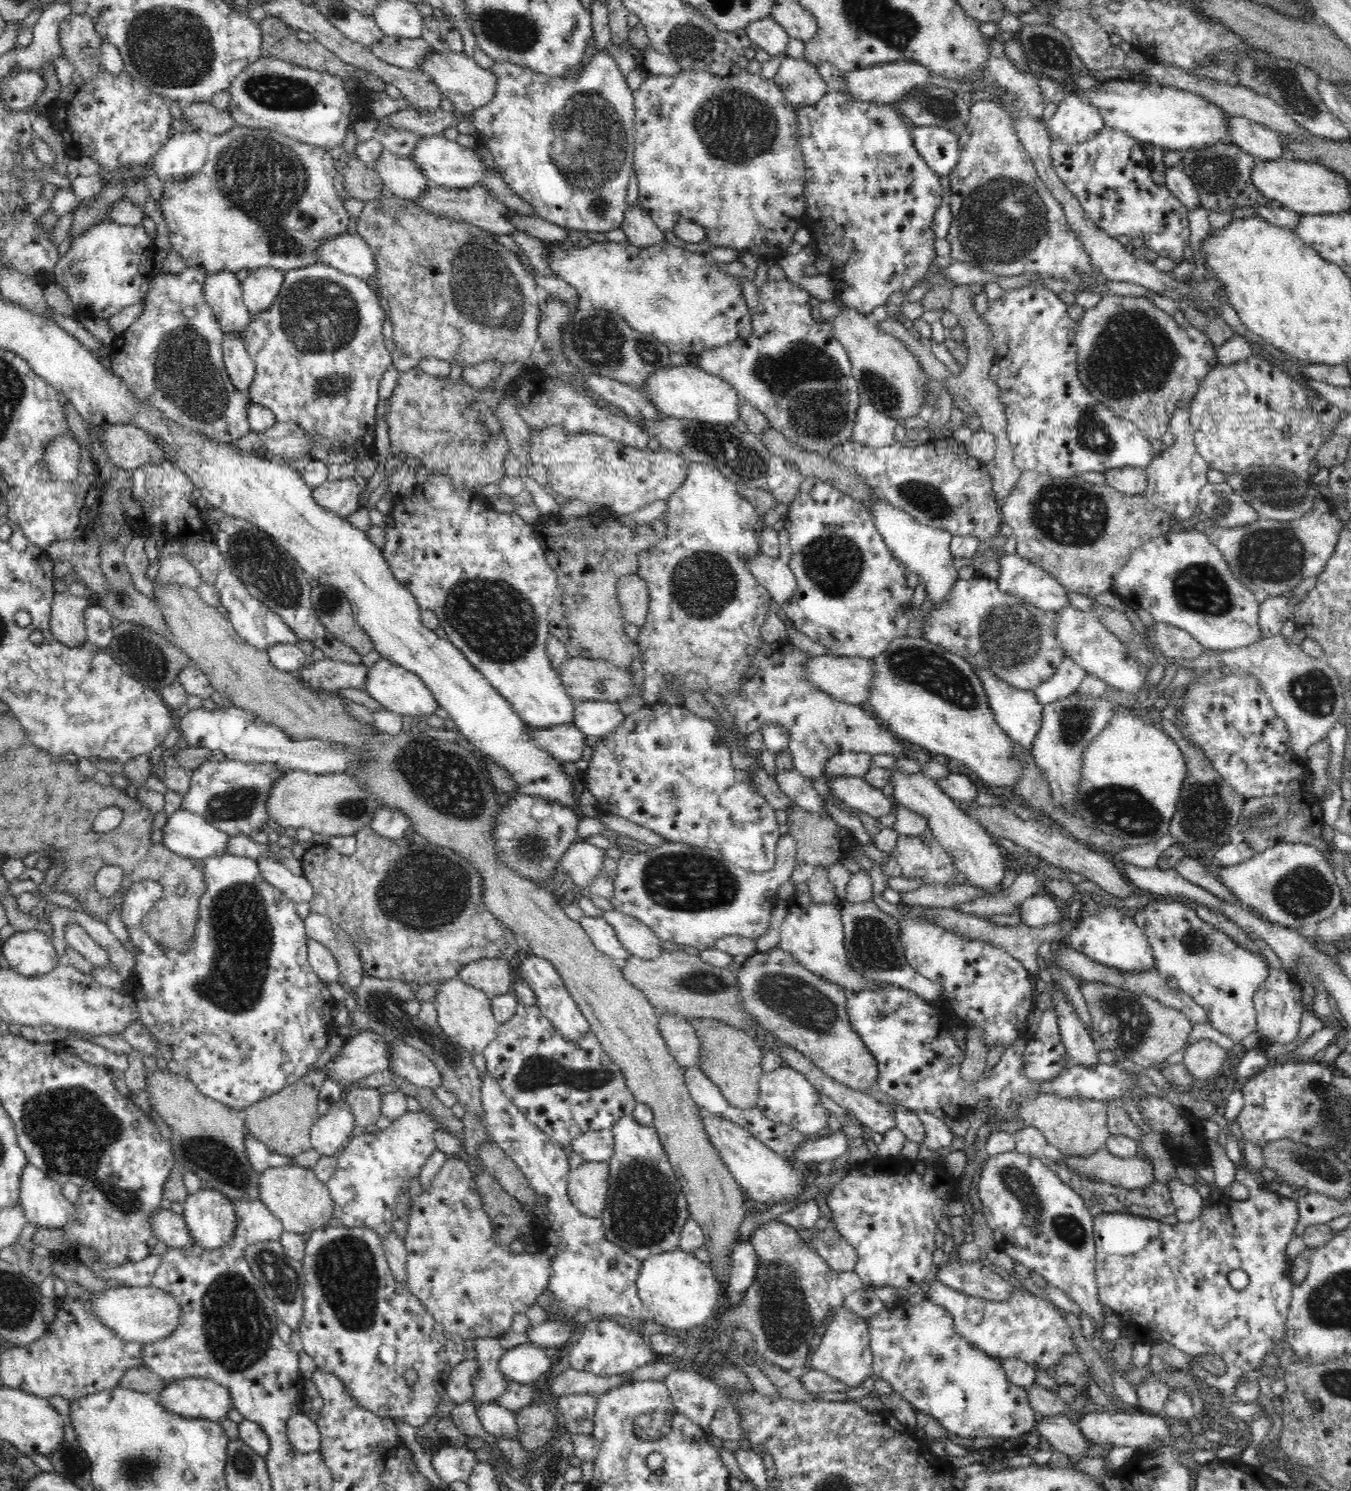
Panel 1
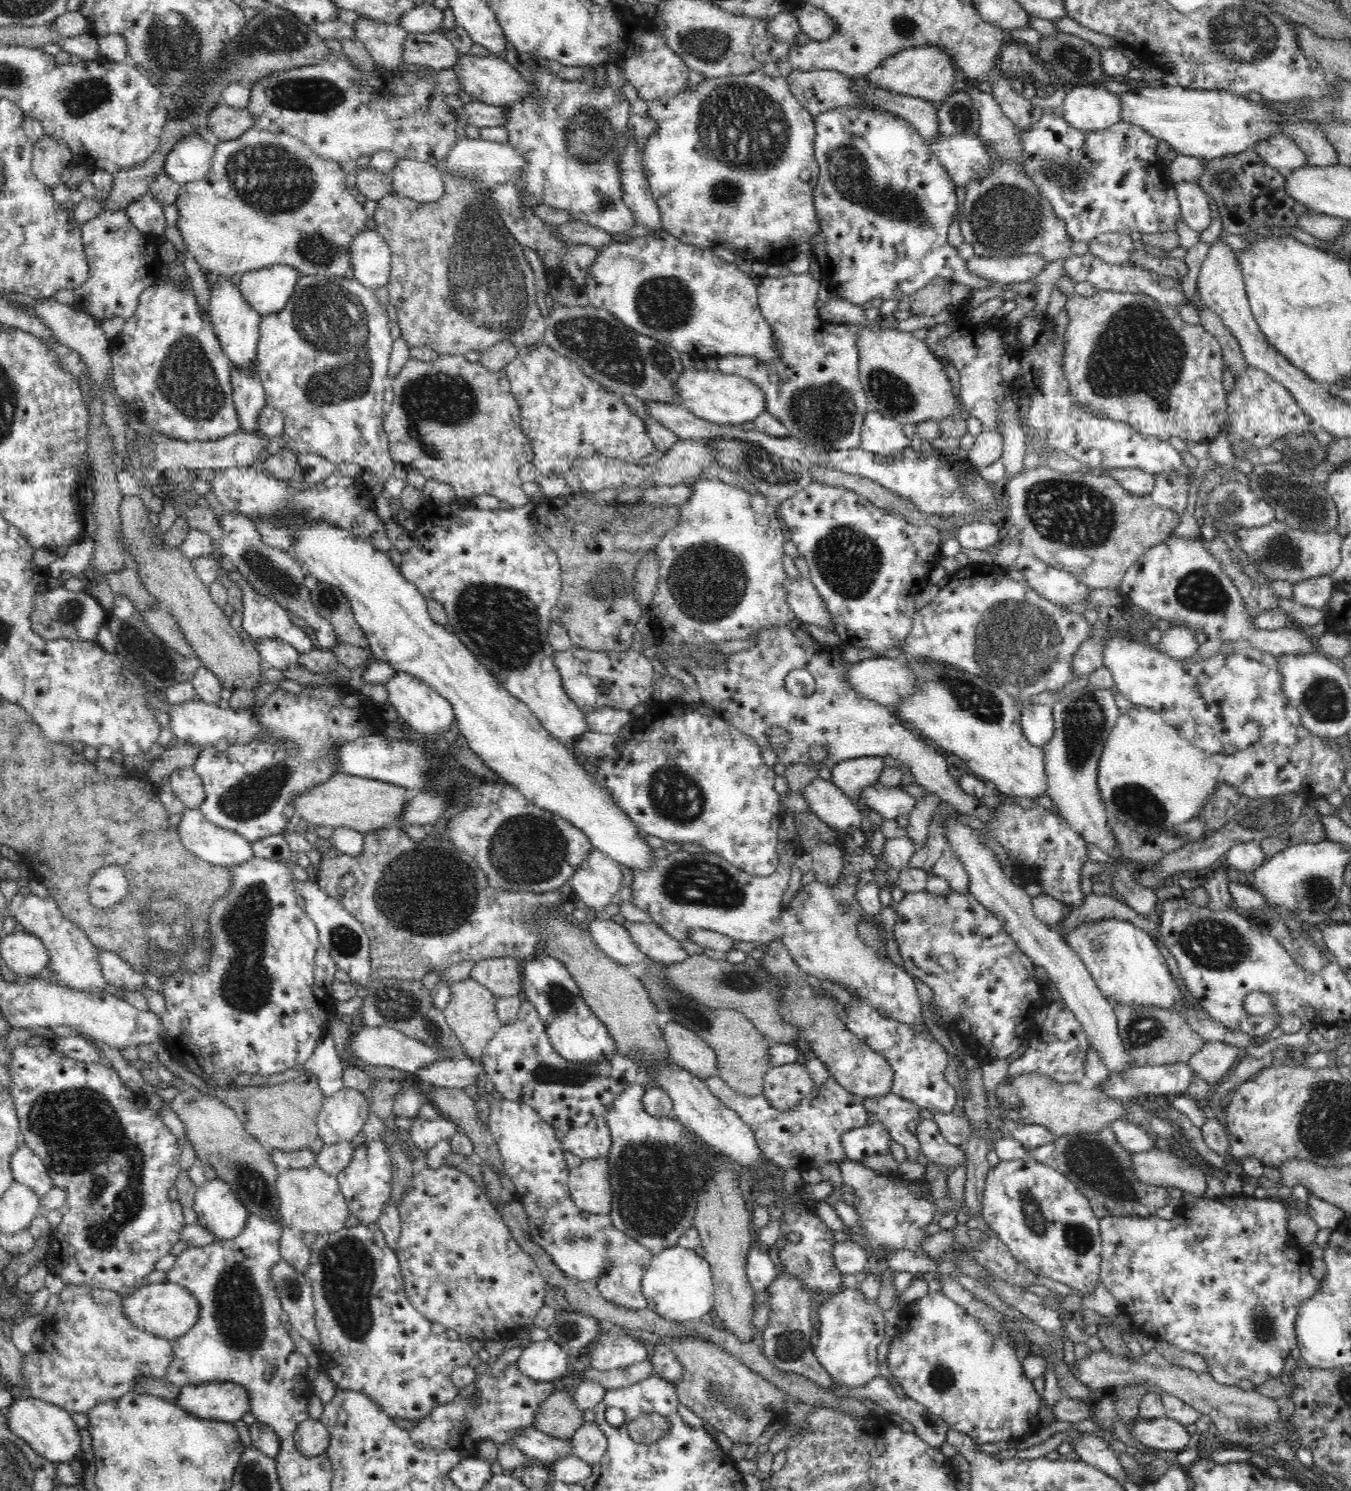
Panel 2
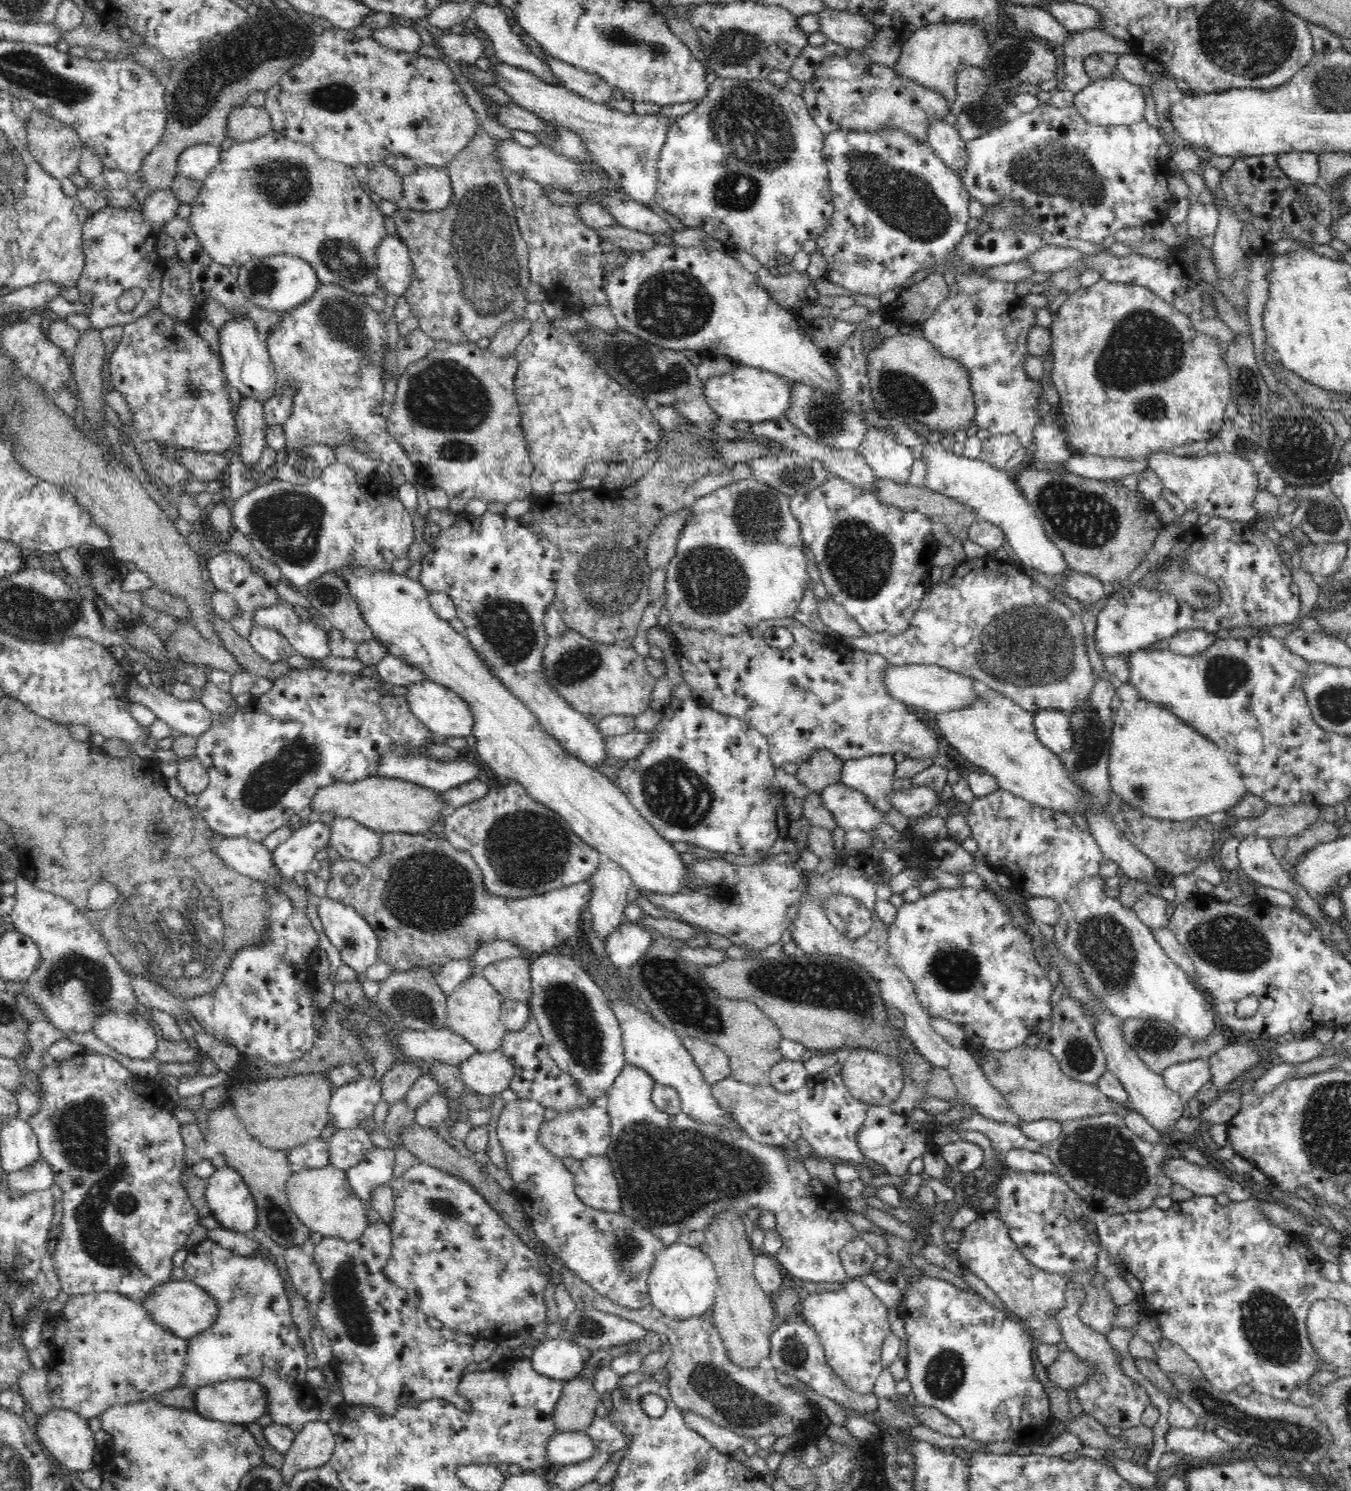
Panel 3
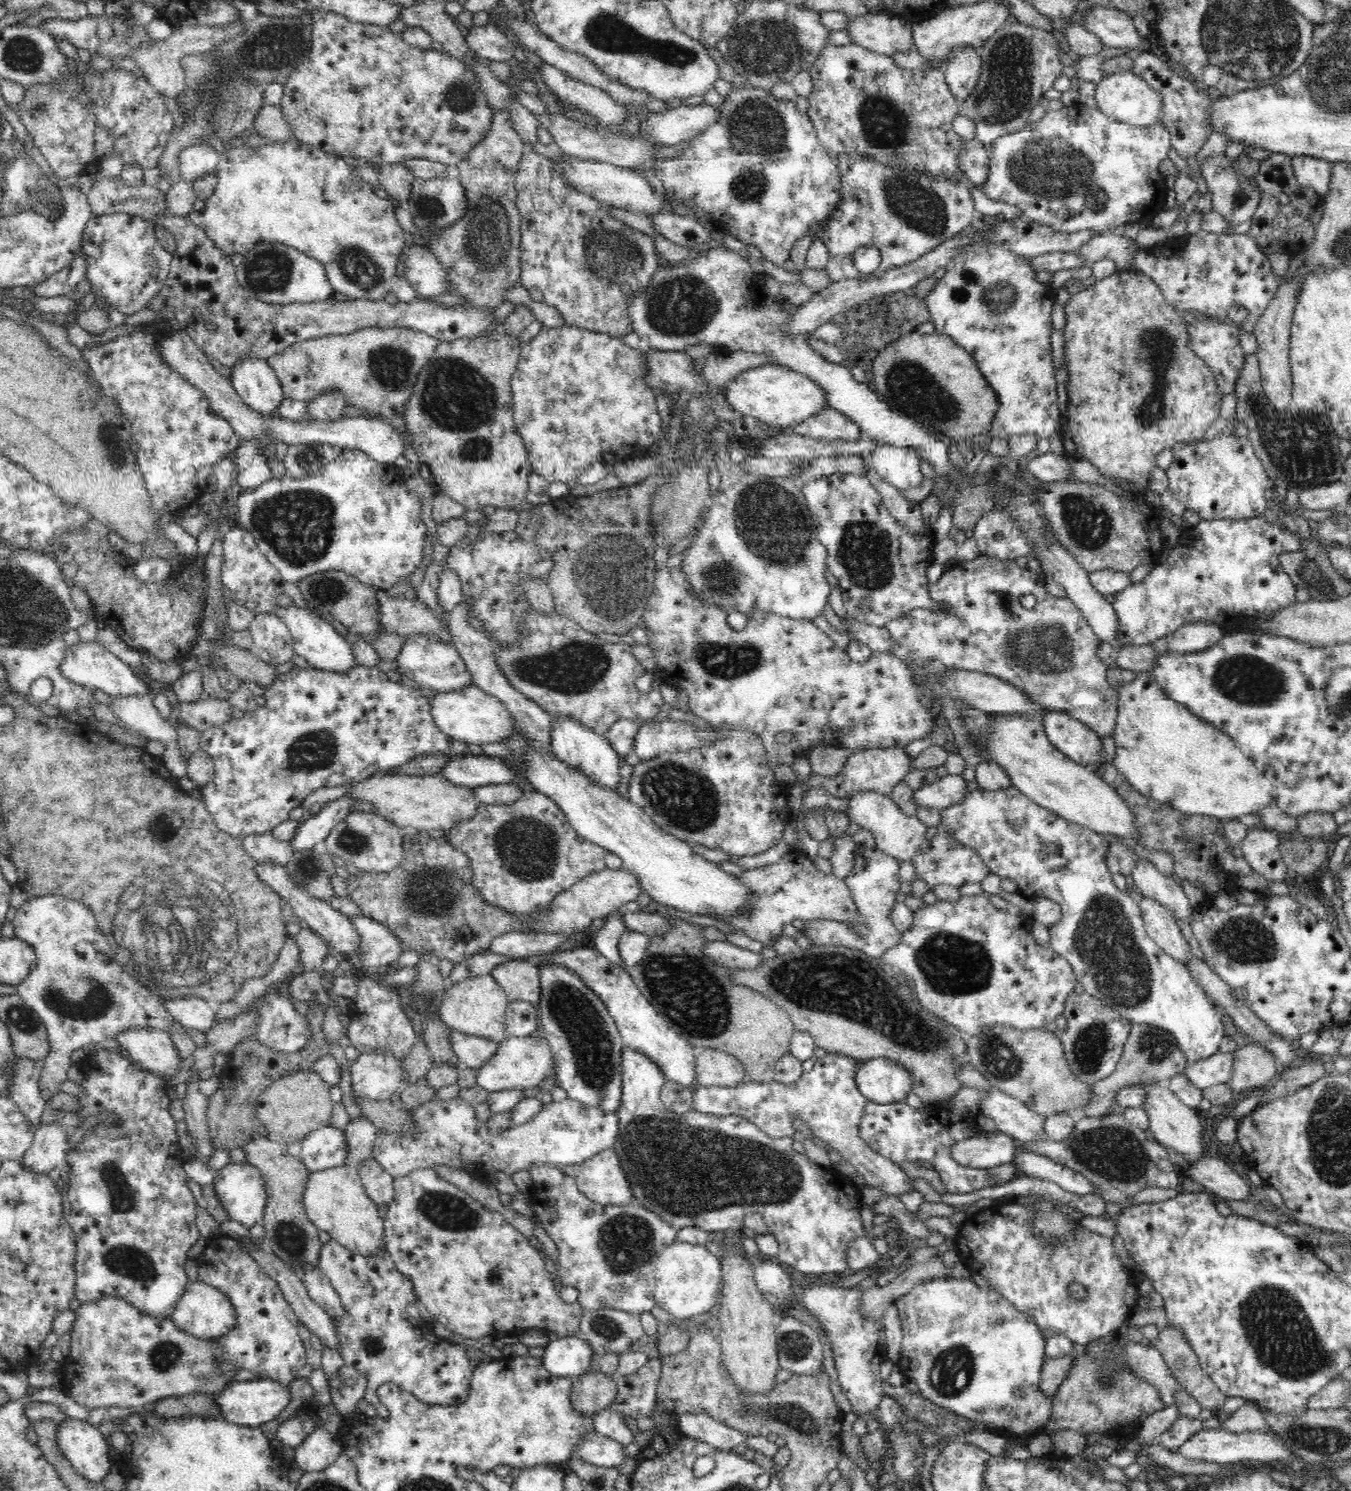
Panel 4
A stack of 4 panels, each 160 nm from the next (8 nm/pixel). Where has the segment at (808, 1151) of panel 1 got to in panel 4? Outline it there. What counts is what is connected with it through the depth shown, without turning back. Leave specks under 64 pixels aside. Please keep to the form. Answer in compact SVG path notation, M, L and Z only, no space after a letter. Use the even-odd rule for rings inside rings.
M901 1101L893 1104L868 1102L864 1115L860 1118L860 1137L880 1156L890 1159L894 1164L903 1162L931 1162L939 1172L942 1184L947 1192L964 1194L990 1187L995 1184L989 1176L989 1169L970 1168L958 1164L950 1154L952 1146L967 1138L981 1134L975 1129L976 1114L952 1115L950 1105L945 1102L937 1105L924 1105L916 1110Z

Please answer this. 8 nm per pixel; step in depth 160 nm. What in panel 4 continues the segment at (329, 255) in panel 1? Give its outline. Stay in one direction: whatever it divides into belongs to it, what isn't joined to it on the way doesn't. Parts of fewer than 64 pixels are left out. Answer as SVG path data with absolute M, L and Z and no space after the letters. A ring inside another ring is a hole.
M406 245L399 256L404 264L404 277L420 297L440 296L449 293L448 274L427 247Z

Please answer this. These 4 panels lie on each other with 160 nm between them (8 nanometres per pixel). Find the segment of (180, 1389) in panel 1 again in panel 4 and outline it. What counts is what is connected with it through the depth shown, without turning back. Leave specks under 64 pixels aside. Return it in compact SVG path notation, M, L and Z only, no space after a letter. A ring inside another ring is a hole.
M252 1379L247 1381L232 1381L226 1385L214 1398L221 1412L221 1418L225 1421L252 1427L260 1427L265 1422L274 1420L289 1405L291 1392L289 1386L280 1382L264 1379Z

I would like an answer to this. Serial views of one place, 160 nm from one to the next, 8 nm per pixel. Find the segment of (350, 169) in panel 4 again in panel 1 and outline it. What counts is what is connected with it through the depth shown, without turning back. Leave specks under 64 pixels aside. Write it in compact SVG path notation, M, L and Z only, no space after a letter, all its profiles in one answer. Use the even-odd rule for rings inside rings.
M234 126L227 131L226 134L208 136L207 161L198 172L191 174L189 178L180 179L179 181L174 179L173 181L166 181L163 184L159 207L161 214L165 217L169 232L169 241L173 246L172 250L182 255L188 267L202 267L206 271L206 276L216 274L221 270L236 273L242 270L242 268L245 268L249 272L266 267L289 271L318 263L317 248L324 241L328 241L329 238L346 233L346 228L348 228L348 222L350 222L351 218L344 209L344 200L338 197L338 192L334 187L334 176L336 176L337 170L334 167L334 160L330 156L330 152L318 146L306 145L304 142L299 142L294 138L289 138L284 134L270 129Z

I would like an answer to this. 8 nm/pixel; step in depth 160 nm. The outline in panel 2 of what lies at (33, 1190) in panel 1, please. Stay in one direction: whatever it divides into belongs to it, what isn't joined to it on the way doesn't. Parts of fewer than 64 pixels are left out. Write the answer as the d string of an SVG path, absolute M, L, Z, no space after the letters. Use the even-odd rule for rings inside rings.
M19 1135L18 1150L12 1154L11 1164L13 1177L20 1184L25 1184L30 1190L35 1190L36 1196L42 1200L50 1188L52 1180L48 1174L45 1164L38 1158L34 1151L25 1145L24 1137Z

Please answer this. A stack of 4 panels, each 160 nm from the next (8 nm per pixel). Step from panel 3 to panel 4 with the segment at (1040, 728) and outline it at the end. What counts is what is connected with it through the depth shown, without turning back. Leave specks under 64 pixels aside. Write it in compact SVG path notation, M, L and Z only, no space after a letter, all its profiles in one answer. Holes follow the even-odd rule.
M1050 710L1042 723L1049 741L1068 759L1084 766L1105 762L1101 736L1083 722L1069 714Z

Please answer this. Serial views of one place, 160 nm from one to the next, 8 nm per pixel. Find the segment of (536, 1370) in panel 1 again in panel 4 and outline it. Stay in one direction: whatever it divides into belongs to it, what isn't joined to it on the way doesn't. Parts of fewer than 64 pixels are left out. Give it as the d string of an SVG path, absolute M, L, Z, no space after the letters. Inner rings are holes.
M581 1336L549 1341L541 1356L545 1369L554 1376L573 1377L588 1373L596 1352Z

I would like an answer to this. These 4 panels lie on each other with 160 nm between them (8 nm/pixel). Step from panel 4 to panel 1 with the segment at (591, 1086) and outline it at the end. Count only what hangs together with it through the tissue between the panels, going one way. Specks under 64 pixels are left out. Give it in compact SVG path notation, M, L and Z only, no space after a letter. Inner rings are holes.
M532 954L524 955L521 960L521 970L526 982L530 984L532 990L536 994L537 1007L542 1015L548 1017L551 1024L554 1024L555 1030L569 1042L578 1042L582 1036L592 1034L590 1023L587 1018L582 1015L578 1004L572 999L572 995L566 989L562 977L558 975L558 971L550 964L548 960L539 958Z

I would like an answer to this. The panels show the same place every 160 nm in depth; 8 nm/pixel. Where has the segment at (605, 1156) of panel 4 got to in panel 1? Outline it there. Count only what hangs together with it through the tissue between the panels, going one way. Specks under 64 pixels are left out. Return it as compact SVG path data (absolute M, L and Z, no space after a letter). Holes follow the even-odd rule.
M609 1161L584 1162L570 1170L567 1189L571 1203L582 1214L600 1217L609 1191Z

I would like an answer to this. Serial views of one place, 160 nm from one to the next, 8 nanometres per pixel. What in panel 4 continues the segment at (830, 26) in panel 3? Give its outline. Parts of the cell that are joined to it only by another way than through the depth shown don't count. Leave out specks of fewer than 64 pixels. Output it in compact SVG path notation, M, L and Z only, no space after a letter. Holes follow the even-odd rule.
M886 14L856 15L846 33L852 44L858 44L877 54L892 55L896 52L911 54L914 49L913 21L890 18Z

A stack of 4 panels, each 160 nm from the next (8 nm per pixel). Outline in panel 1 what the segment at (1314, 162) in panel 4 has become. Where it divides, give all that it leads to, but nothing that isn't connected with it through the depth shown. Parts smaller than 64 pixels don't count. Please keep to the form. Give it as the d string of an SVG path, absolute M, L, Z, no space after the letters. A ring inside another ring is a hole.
M1230 115L1227 118L1227 128L1230 141L1258 161L1290 157L1286 145L1282 143L1283 136L1259 122Z

